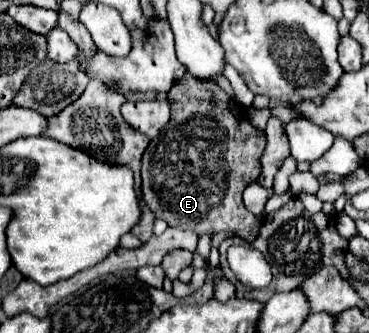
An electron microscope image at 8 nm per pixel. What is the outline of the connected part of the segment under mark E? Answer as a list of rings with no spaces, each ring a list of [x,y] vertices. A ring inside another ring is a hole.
[[[189,72],[175,82],[167,98],[171,104],[171,120],[161,134],[149,142],[141,162],[141,190],[149,210],[169,226],[181,230],[191,230],[195,234],[231,230],[251,244],[259,234],[259,218],[241,204],[241,192],[261,176],[261,154],[265,150],[263,132],[255,130],[249,118],[245,126],[245,110],[233,106],[229,96],[215,82],[199,82],[197,78],[191,78]]]

